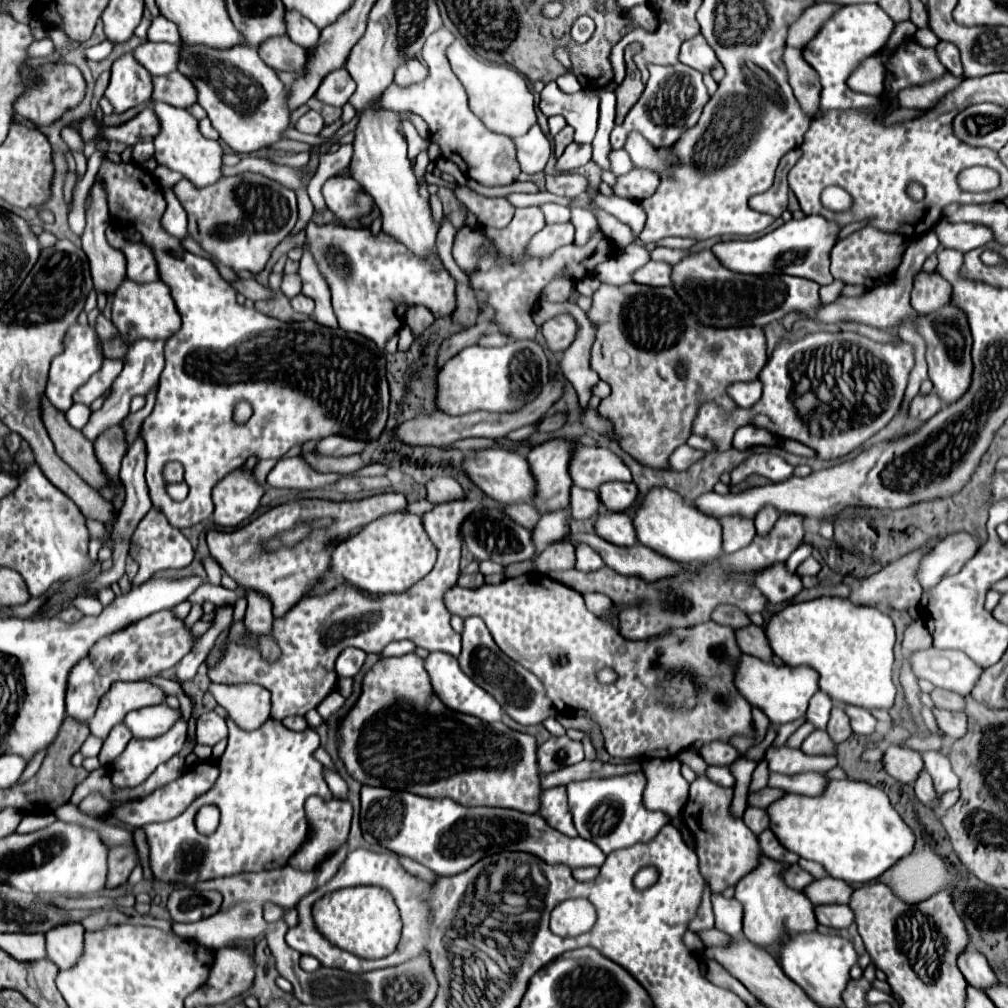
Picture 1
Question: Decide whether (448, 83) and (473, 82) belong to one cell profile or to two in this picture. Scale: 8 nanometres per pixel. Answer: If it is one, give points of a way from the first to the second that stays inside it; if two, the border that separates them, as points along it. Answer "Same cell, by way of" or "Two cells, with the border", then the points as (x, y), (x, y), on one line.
Two cells, with the border (456, 36), (454, 43), (447, 49), (446, 54), (453, 73), (455, 73), (457, 79), (463, 84), (467, 92), (469, 109), (491, 131), (513, 138)

